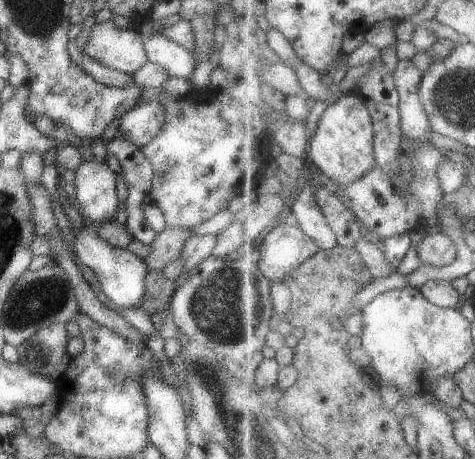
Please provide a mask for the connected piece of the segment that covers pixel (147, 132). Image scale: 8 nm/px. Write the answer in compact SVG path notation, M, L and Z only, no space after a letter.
M148 101L126 111L122 116L118 137L131 140L138 148L144 149L153 143L154 138L163 129L165 108L160 101Z

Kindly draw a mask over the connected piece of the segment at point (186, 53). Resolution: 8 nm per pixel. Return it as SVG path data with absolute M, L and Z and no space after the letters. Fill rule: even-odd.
M155 32L151 37L144 38L144 48L147 60L163 66L170 77L192 77L197 64L192 52L165 37L162 32Z

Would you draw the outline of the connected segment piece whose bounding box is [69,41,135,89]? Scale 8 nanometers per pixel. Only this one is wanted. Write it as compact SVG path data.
M74 41L70 42L69 50L72 52L74 60L99 83L121 89L134 86L135 80L133 79L133 75L112 70L111 68L100 64L97 60L86 55L83 50L81 51Z

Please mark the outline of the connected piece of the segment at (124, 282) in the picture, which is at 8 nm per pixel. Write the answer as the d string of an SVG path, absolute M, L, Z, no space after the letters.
M95 226L82 227L72 231L72 246L78 264L84 264L93 270L102 292L107 298L120 308L138 308L146 290L146 273L148 268L146 263L127 249L113 247L105 240L102 240L96 231Z

